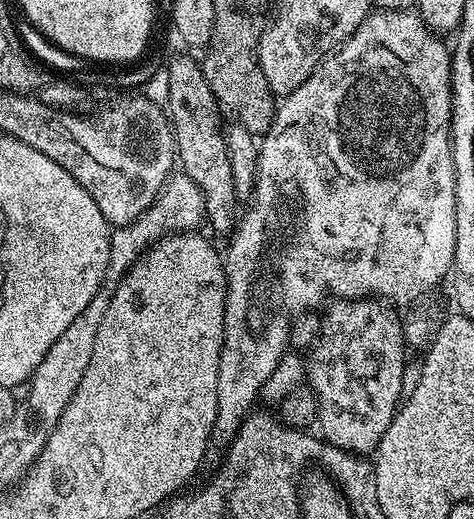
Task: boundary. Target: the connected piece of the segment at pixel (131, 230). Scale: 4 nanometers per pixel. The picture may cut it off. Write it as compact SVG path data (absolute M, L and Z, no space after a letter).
M185 173L171 174L160 189L155 201L138 219L125 226L119 226L110 232L110 269L109 274L121 277L153 247L159 239L166 238L171 233L190 233L203 226L206 218L204 197L196 185Z

